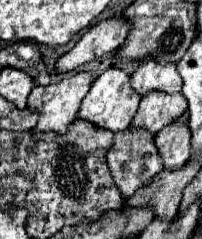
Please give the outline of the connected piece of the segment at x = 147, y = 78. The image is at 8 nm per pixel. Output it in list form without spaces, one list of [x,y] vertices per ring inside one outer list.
[[[144,61],[138,65],[130,79],[132,89],[144,97],[150,91],[164,91],[164,93],[180,93],[182,77],[178,77],[176,65],[160,65],[156,61]]]

